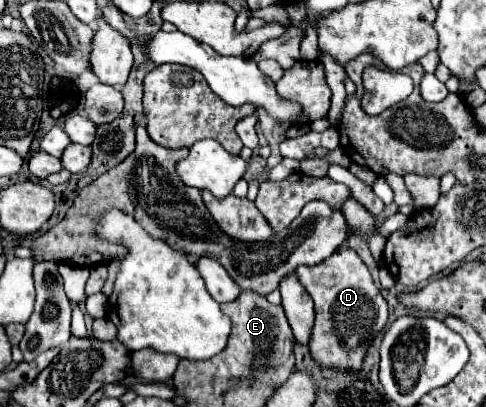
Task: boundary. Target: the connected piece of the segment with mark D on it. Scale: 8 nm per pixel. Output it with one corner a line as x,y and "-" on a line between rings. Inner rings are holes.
353,248
331,254
321,264
295,270
299,282
315,302
315,326
309,342
313,360
329,370
361,370
373,338
387,326
387,302
375,286
369,268

